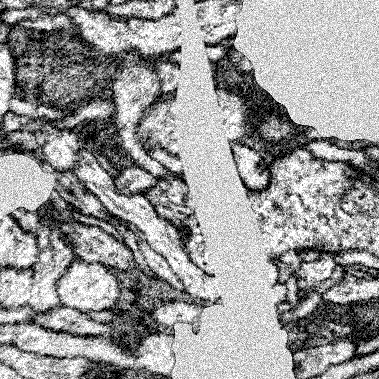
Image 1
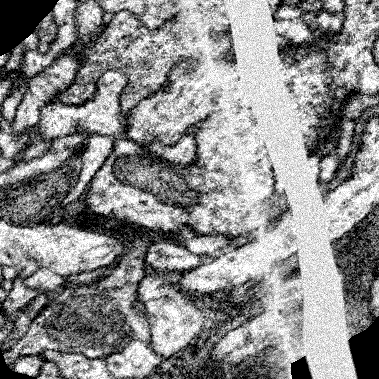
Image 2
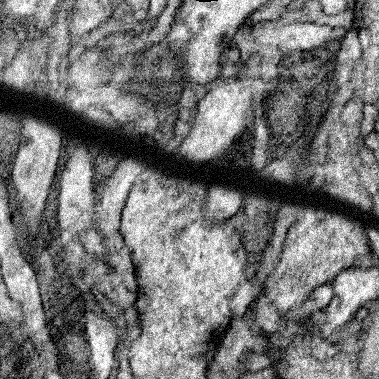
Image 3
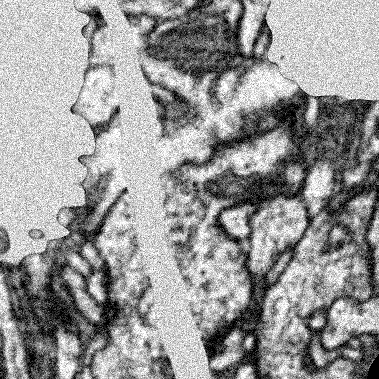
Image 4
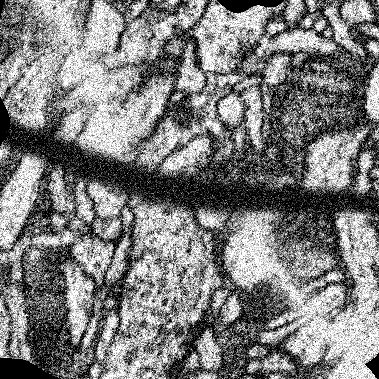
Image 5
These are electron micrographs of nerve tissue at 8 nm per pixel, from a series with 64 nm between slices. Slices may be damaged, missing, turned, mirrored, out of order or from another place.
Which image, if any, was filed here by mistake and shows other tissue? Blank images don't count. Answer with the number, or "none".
none

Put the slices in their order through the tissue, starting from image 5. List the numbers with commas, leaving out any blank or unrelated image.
5, 1, 3, 4, 2

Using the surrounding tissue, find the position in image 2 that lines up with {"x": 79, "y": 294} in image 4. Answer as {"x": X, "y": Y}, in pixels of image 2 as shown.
{"x": 350, "y": 155}

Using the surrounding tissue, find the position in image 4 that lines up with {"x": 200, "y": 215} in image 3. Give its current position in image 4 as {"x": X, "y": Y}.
{"x": 206, "y": 236}

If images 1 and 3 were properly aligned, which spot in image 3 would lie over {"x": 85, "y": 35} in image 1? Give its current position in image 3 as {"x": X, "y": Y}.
{"x": 332, "y": 111}

